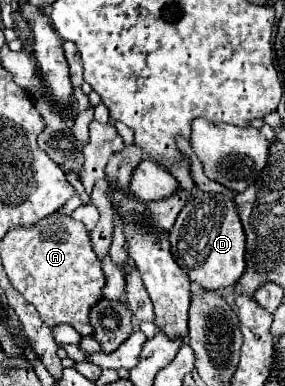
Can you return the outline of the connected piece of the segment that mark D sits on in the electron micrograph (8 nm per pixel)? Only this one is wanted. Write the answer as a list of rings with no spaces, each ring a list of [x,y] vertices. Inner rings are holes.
[[[195,192],[179,212],[171,228],[171,254],[187,272],[191,282],[205,290],[219,290],[237,284],[245,270],[245,234],[233,198],[211,192]]]

